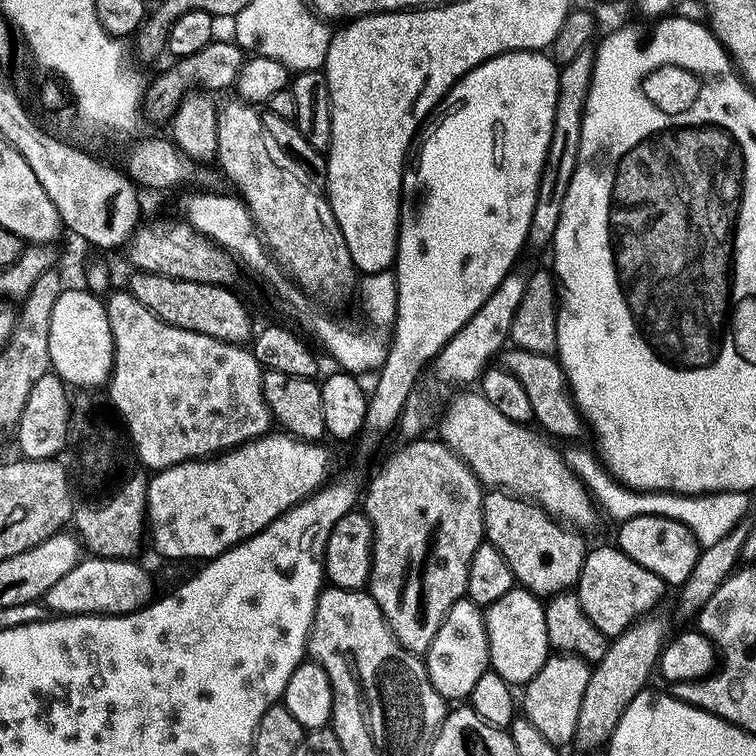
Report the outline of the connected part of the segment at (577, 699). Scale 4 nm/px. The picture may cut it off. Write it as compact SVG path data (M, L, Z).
M552 654L549 655L548 661L530 678L528 684L523 685L524 700L522 696L522 716L523 719L529 720L530 723L546 738L546 742L557 746L572 744L576 738L576 727L578 726L578 710L582 710L582 694L586 694L586 682L590 682L592 668L583 660L580 654Z

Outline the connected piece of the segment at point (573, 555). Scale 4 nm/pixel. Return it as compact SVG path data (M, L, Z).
M503 490L484 493L484 539L506 558L516 584L535 596L560 596L567 588L568 591L575 589L586 551L586 543L580 536L583 535L577 529L555 520L535 500L526 500Z

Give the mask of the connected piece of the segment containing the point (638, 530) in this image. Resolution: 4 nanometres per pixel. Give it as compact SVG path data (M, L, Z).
M635 516L623 521L616 532L615 543L638 566L646 566L658 578L662 578L665 585L679 586L690 578L694 566L700 557L701 544L696 541L694 534L682 522L671 520L665 516Z

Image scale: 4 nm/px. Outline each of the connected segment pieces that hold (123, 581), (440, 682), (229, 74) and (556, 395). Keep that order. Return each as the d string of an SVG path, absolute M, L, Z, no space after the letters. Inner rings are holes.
M95 555L81 558L76 561L70 574L65 574L59 582L54 582L54 586L50 586L42 602L49 613L62 616L123 616L126 612L136 612L152 603L154 593L151 574L135 562L132 558L112 559Z
M461 598L450 606L442 626L438 626L438 634L434 634L434 642L430 642L423 657L430 682L448 702L464 702L469 699L478 678L489 671L488 635L484 625L484 612L481 605L473 600Z
M213 39L198 54L186 56L175 61L173 68L168 68L156 81L147 85L142 97L142 112L145 117L152 120L171 121L176 108L197 86L203 86L209 93L216 94L219 88L231 89L235 85L238 74L242 70L246 53L239 44L231 39ZM196 84L196 85L195 85ZM205 84L205 85L204 85Z
M513 347L511 351L503 353L502 366L506 371L512 372L518 378L518 382L522 382L522 387L530 398L535 423L540 423L549 437L557 436L560 440L578 439L586 432L586 421L576 406L576 399L573 398L572 390L568 386L568 375L565 374L559 359L555 355L534 354L530 350L517 347Z

